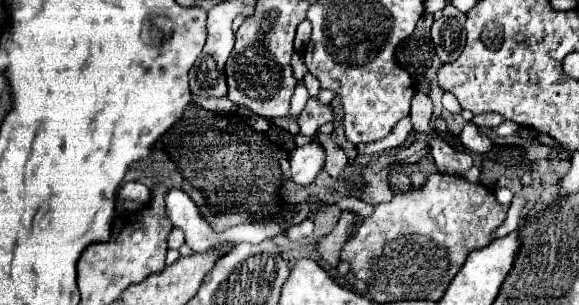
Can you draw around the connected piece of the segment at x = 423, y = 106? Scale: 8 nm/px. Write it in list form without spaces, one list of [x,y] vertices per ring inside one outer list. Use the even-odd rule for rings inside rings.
[[[417,91],[413,101],[411,101],[411,119],[413,119],[413,129],[425,129],[427,125],[431,125],[431,115],[433,115],[433,103],[429,99],[429,95]]]

